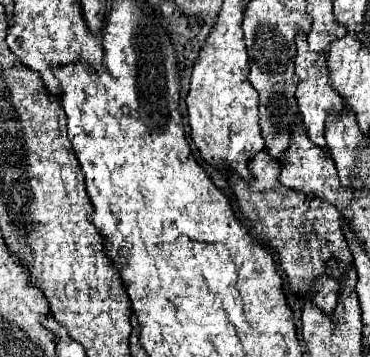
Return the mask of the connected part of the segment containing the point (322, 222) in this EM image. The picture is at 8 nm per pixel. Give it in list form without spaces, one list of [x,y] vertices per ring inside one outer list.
[[[266,149],[250,159],[248,169],[252,181],[244,181],[234,171],[228,173],[228,183],[238,199],[242,215],[252,223],[252,231],[256,233],[258,241],[278,251],[280,267],[288,275],[290,287],[302,295],[312,291],[312,303],[324,313],[332,313],[338,301],[340,285],[326,275],[326,263],[332,255],[336,255],[342,269],[352,267],[352,255],[338,223],[338,209],[334,209],[334,205],[326,205],[326,201],[318,201],[318,197],[306,197],[290,187],[282,187],[278,181],[280,165],[270,161],[270,153],[266,153]]]

